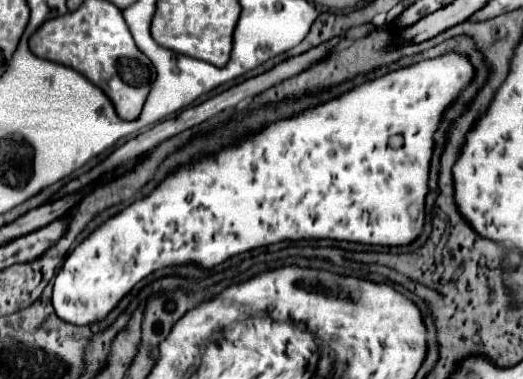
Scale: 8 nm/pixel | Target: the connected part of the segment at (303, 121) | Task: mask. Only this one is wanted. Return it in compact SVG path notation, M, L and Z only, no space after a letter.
M447 53L427 59L367 81L339 99L313 107L293 119L277 121L259 135L247 137L239 145L221 151L217 157L207 157L179 169L149 197L129 205L73 249L55 277L55 313L67 323L89 325L105 319L119 299L155 269L191 261L213 267L235 253L283 239L329 237L371 245L411 243L419 235L425 219L423 205L433 133L443 111L463 91L471 77L473 65L465 55Z

